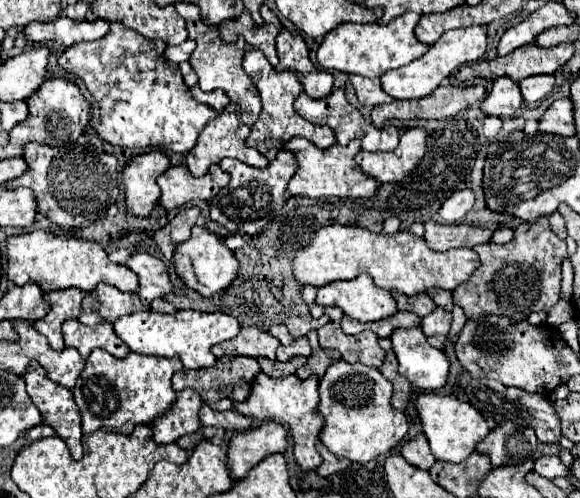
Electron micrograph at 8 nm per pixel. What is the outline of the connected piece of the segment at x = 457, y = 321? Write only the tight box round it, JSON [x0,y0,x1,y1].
[450,306,466,340]

